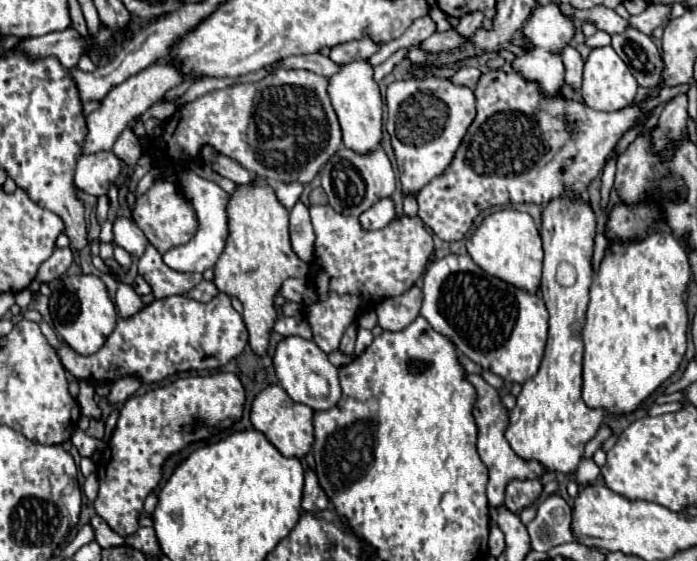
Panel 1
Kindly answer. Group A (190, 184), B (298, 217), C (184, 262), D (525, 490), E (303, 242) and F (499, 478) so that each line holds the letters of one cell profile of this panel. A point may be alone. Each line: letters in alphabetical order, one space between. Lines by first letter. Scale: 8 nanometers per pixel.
A C
B E
D
F

